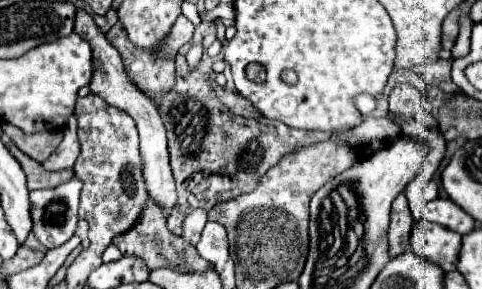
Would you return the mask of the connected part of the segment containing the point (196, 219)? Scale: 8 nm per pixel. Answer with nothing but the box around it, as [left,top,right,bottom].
[182,209,208,245]

